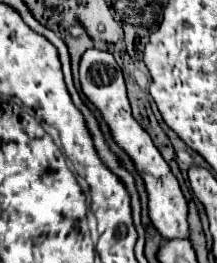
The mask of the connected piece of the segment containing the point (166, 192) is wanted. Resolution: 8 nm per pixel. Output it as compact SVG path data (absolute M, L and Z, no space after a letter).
M97 48L87 50L81 56L79 82L81 82L83 96L99 110L101 118L105 120L105 124L111 130L113 140L117 142L117 146L121 150L125 150L129 154L129 158L135 164L135 170L143 178L145 190L149 194L147 208L149 208L149 218L151 218L153 226L161 232L161 236L165 240L169 240L169 238L187 238L189 236L189 230L187 230L187 200L183 198L179 182L173 176L169 164L163 160L163 156L155 148L149 134L131 116L131 106L129 106L127 92L125 92L123 72L117 66L115 58L109 52L103 52L103 50L97 50Z

